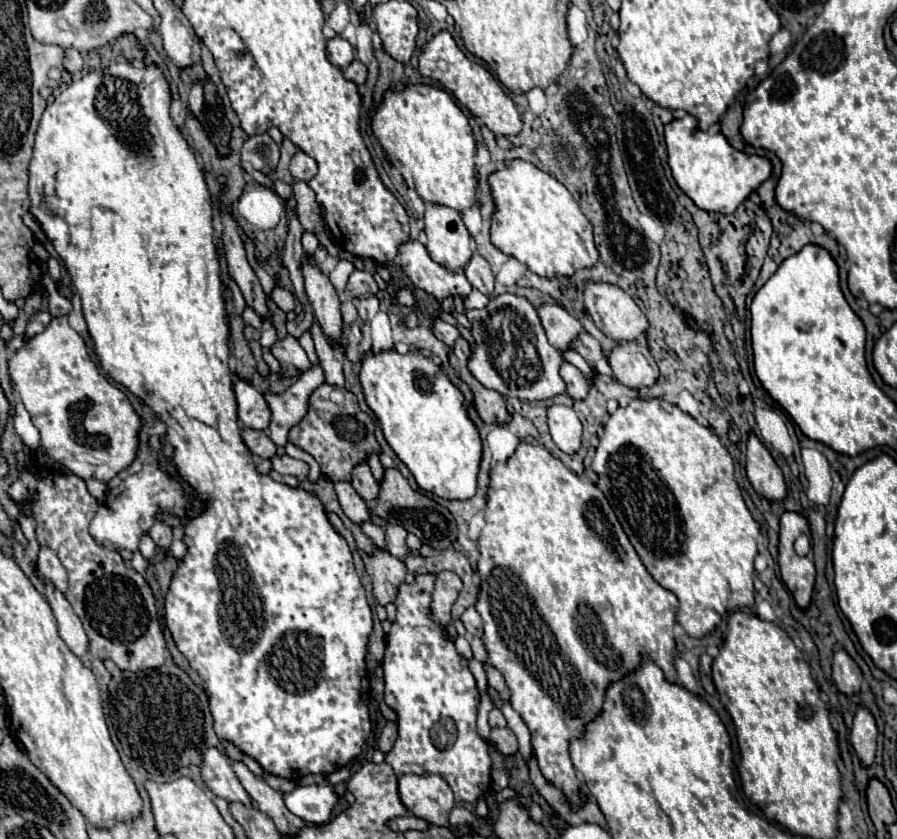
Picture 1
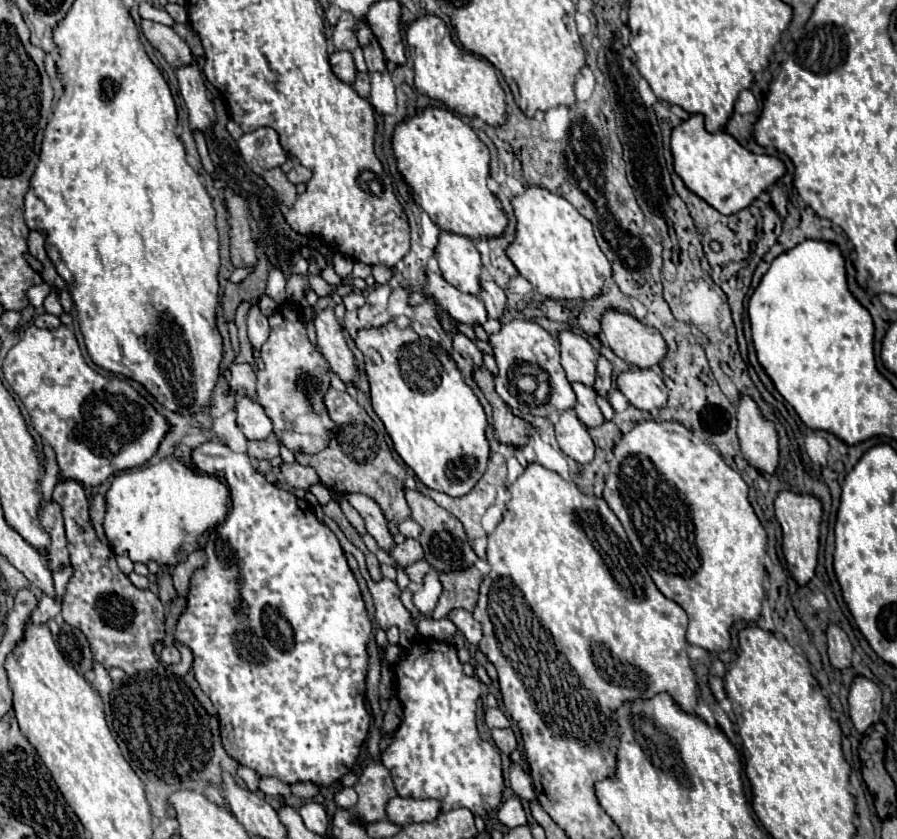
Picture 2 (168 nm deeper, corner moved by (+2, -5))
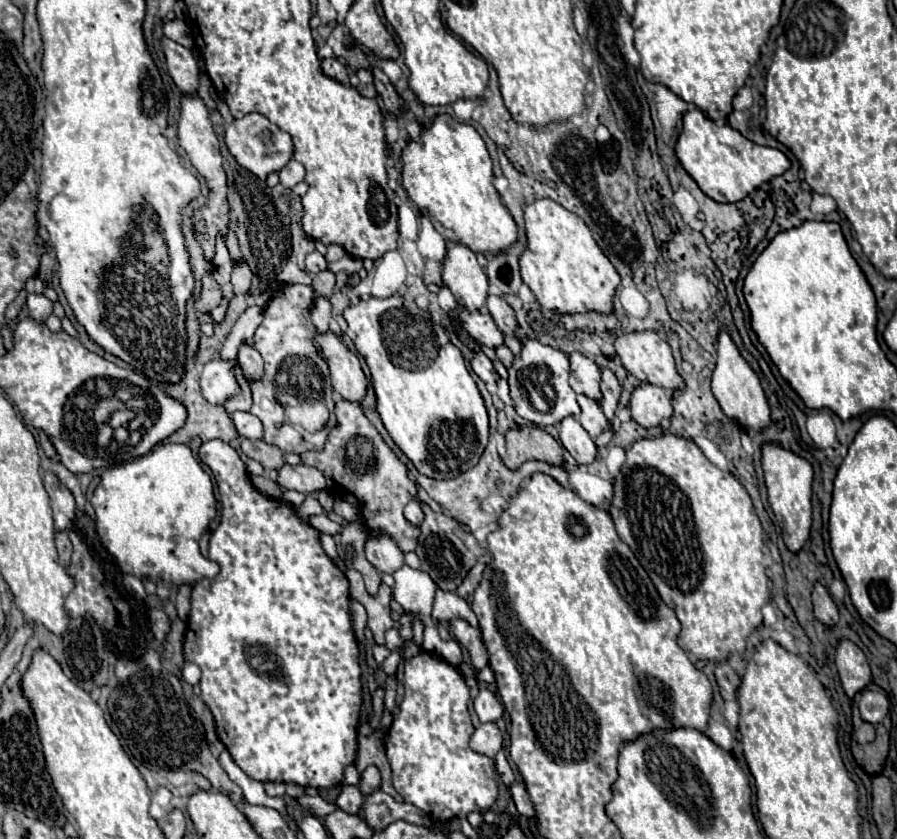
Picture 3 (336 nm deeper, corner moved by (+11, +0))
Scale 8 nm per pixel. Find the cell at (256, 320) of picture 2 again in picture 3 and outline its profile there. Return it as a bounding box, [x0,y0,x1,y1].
[237,345,263,383]

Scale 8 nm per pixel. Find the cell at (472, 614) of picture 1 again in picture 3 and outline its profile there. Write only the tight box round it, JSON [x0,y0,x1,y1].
[433,589,479,627]

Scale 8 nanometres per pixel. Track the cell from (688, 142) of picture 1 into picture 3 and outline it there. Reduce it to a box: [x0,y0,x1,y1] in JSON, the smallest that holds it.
[675,109,791,203]

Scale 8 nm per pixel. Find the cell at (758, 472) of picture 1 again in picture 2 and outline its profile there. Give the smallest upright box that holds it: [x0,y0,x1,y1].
[738,396,778,476]

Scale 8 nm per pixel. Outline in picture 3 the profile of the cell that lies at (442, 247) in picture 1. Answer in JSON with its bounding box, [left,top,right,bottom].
[443,245,489,311]

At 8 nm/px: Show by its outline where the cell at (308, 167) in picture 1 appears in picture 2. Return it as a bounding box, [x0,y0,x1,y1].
[288,164,312,184]

